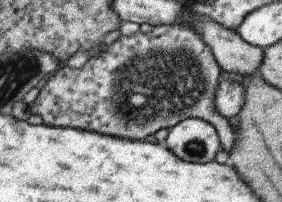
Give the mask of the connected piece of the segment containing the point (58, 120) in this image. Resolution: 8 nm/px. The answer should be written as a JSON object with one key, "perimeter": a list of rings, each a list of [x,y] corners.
{"perimeter":[[[173,22],[172,24],[161,24],[153,26],[151,31],[148,33],[142,33],[137,30],[131,35],[124,36],[121,34],[115,34],[113,37],[104,41],[99,48],[99,54],[96,57],[90,57],[85,61],[82,67],[72,68],[63,66],[53,72],[42,89],[36,96],[35,100],[27,105],[27,111],[32,116],[39,116],[42,124],[46,126],[57,126],[60,128],[73,128],[76,130],[83,130],[84,132],[95,132],[104,136],[111,136],[123,140],[144,140],[147,135],[153,135],[155,131],[163,129],[165,127],[173,127],[180,120],[187,118],[197,118],[207,123],[210,123],[217,132],[219,138],[220,149],[224,152],[231,152],[236,140],[236,131],[233,126],[229,125],[227,118],[220,116],[220,113],[215,109],[214,106],[214,95],[216,87],[218,86],[217,77],[219,77],[220,67],[214,58],[214,51],[203,41],[201,35],[199,35],[191,26],[186,26],[186,23],[178,24]]]}

